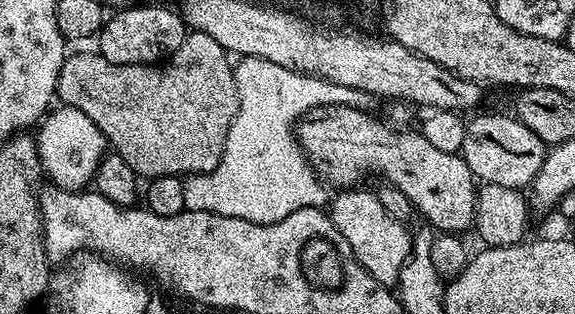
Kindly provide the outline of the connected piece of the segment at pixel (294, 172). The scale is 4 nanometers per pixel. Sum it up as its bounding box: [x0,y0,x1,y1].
[183,57,367,224]

